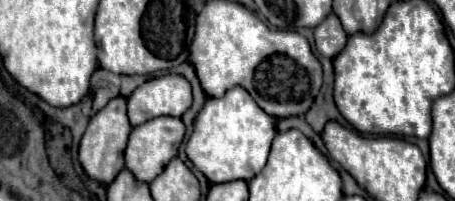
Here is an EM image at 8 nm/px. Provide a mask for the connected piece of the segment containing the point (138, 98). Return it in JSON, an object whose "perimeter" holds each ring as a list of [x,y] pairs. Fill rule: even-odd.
{"perimeter":[[[163,75],[139,85],[127,99],[131,125],[141,125],[153,117],[181,117],[191,107],[191,85],[183,75]]]}

